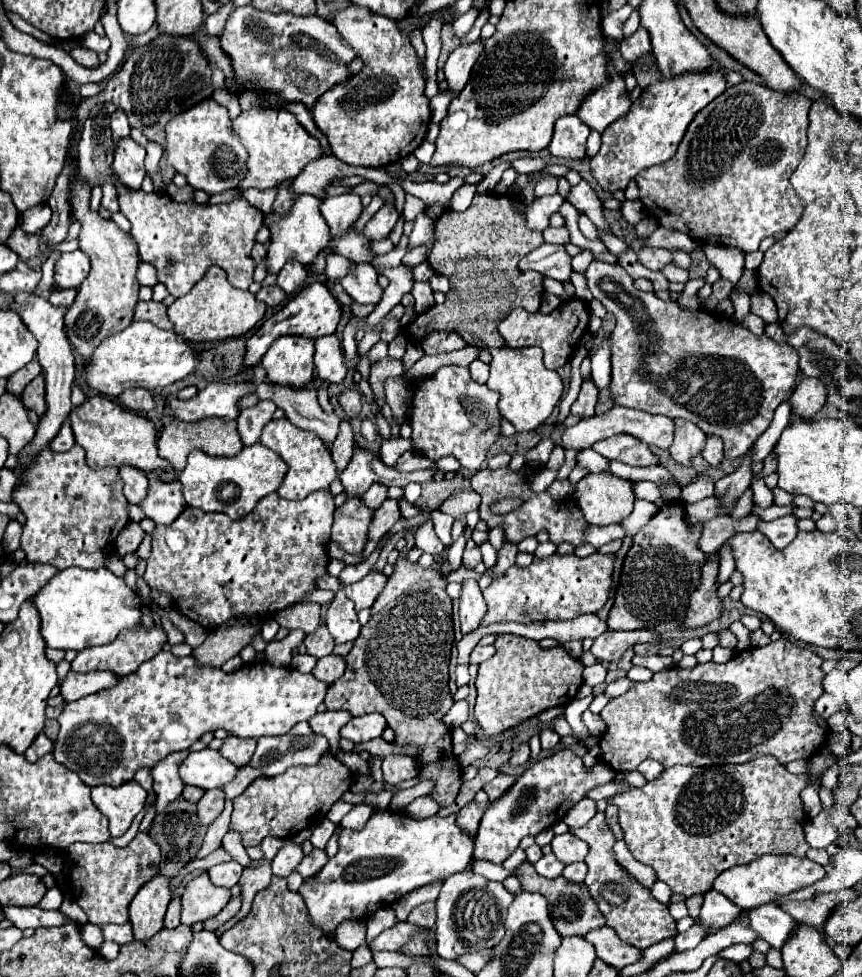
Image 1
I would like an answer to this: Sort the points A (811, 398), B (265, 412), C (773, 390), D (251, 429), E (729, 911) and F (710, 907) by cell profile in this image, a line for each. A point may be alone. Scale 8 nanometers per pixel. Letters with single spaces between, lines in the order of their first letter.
A
B D
C
E F

